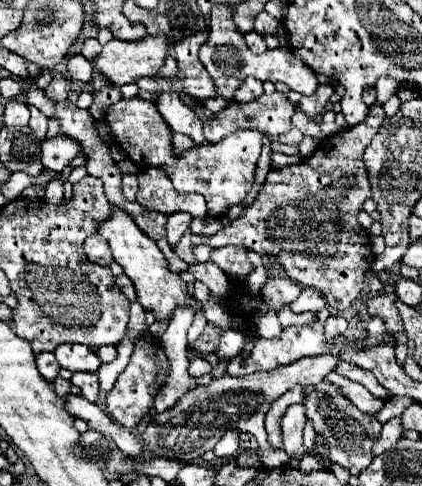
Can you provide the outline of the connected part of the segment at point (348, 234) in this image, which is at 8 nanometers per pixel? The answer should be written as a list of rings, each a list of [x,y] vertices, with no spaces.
[[[374,103],[360,125],[326,137],[306,161],[270,171],[256,201],[244,207],[242,215],[228,227],[213,236],[203,236],[202,243],[210,247],[240,243],[240,247],[258,255],[276,255],[292,281],[322,291],[330,307],[344,311],[360,295],[364,279],[372,271],[370,233],[366,239],[366,231],[358,221],[364,201],[370,199],[362,155],[384,117],[382,105]]]

